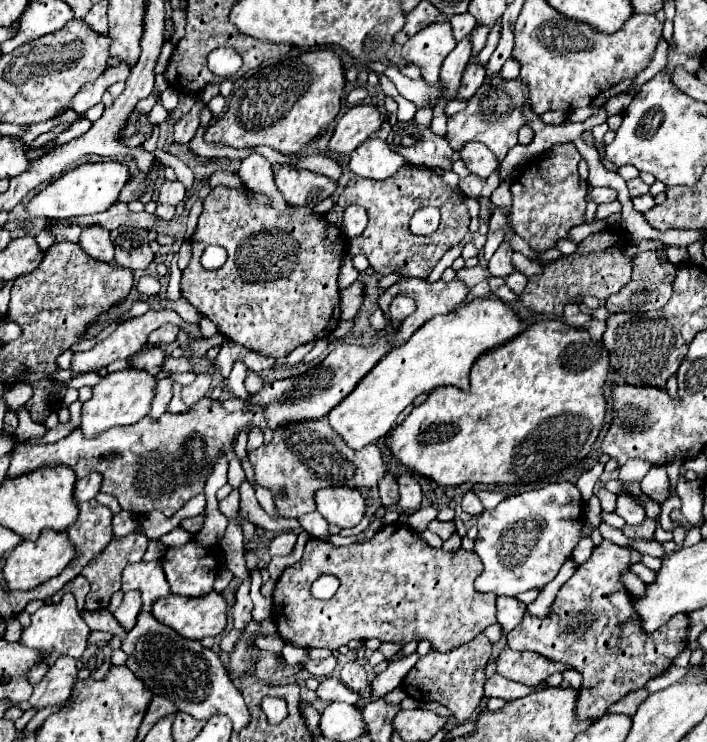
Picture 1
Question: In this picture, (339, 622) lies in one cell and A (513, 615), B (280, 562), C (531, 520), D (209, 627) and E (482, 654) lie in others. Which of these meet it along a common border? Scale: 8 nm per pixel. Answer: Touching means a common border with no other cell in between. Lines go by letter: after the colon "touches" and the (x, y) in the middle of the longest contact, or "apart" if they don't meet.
A: touches (496, 609)
B: touches (296, 561)
C: touches (479, 576)
D: apart
E: touches (456, 647)

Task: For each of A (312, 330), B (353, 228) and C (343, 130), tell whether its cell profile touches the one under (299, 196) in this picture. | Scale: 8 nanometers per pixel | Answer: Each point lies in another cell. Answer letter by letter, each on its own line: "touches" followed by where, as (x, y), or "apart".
A: touches (301, 206)
B: apart
C: apart

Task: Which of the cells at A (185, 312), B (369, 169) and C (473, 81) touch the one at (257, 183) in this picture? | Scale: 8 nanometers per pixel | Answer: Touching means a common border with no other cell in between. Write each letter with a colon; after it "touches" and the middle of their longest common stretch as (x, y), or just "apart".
A: apart
B: apart
C: apart

